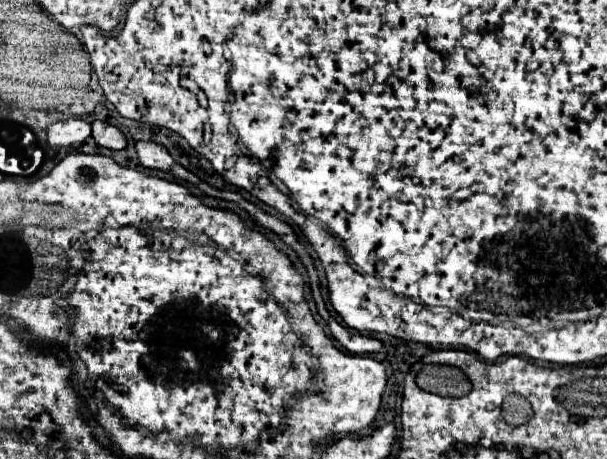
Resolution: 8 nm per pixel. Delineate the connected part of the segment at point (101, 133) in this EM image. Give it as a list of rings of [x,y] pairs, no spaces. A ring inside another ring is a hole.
[[[95,120],[93,124],[93,140],[103,146],[103,148],[111,148],[111,150],[123,150],[127,140],[123,136],[123,132],[107,122],[101,122],[101,120]]]

